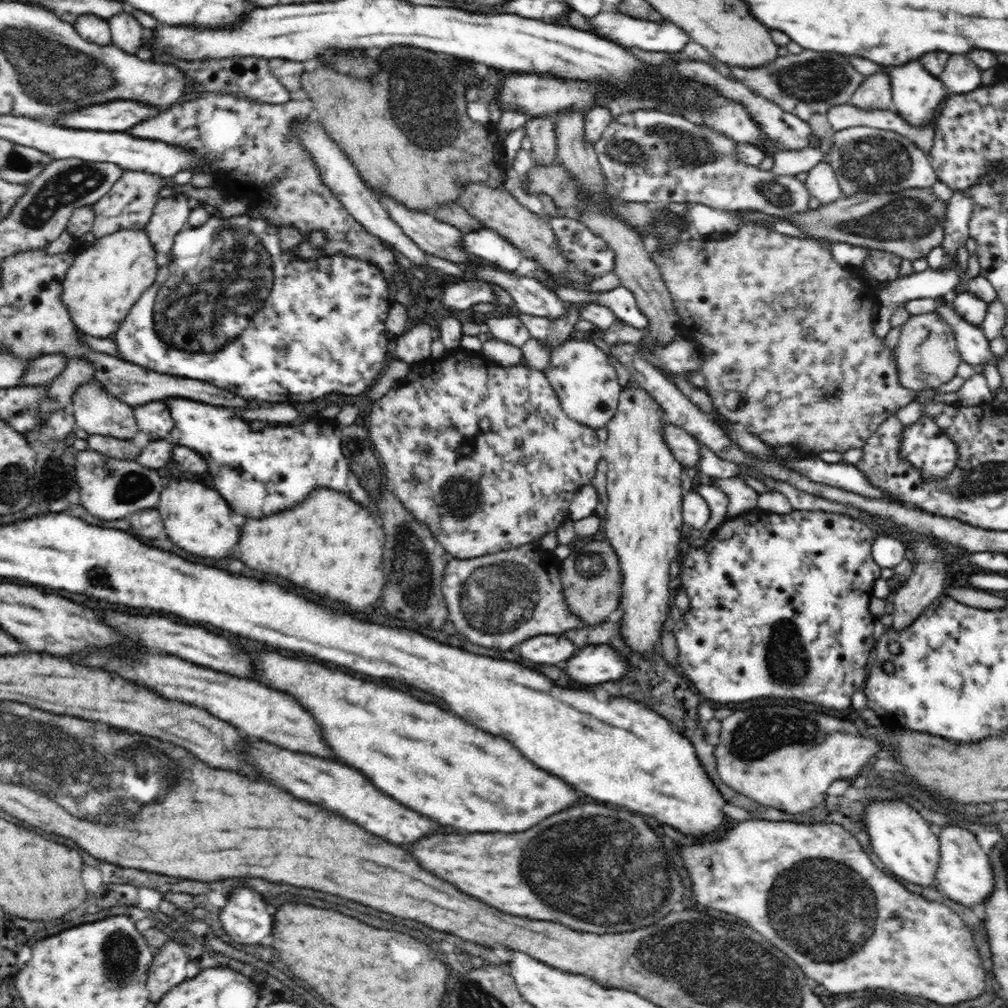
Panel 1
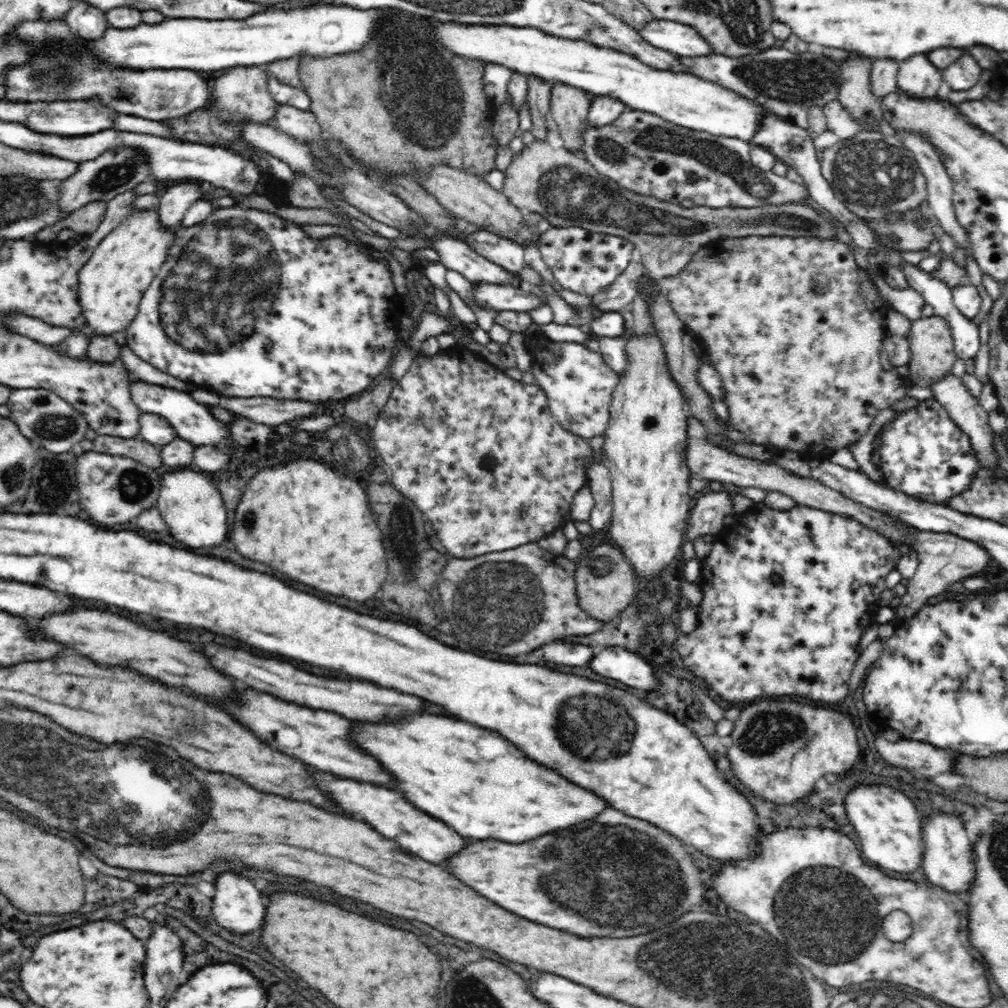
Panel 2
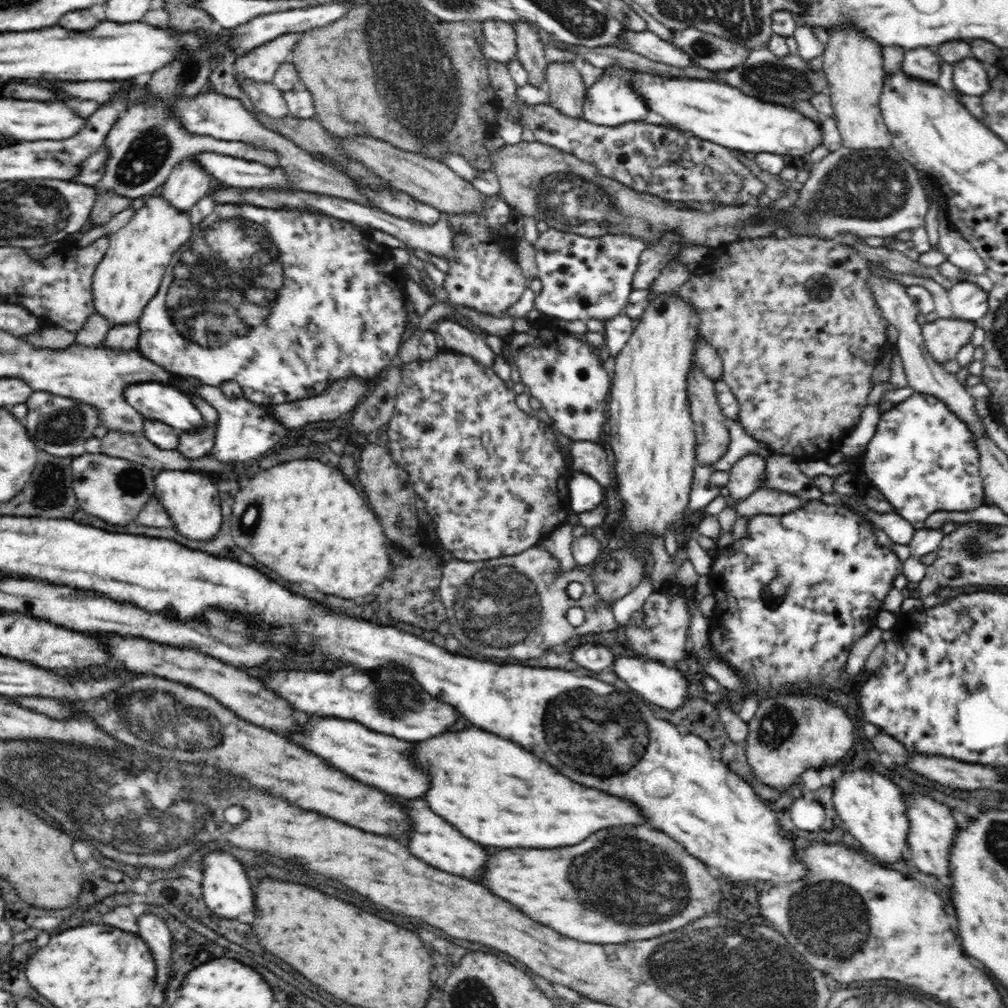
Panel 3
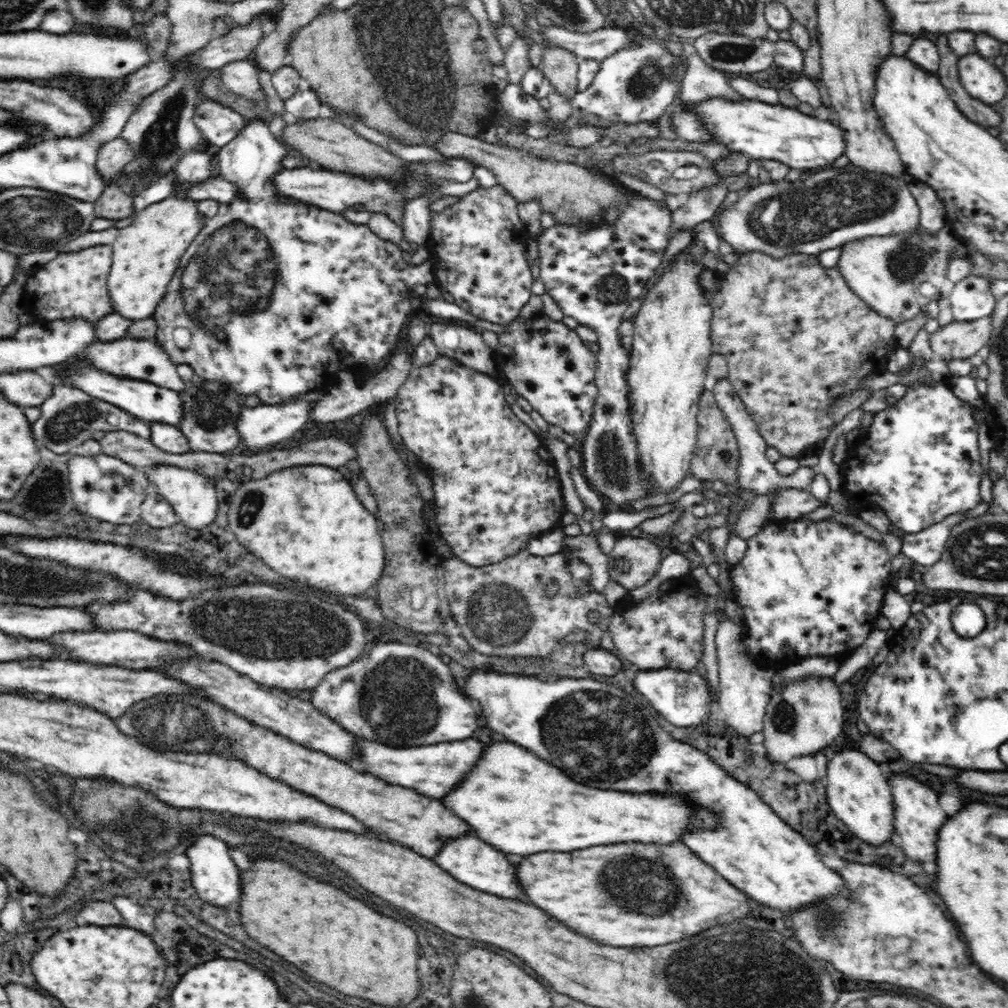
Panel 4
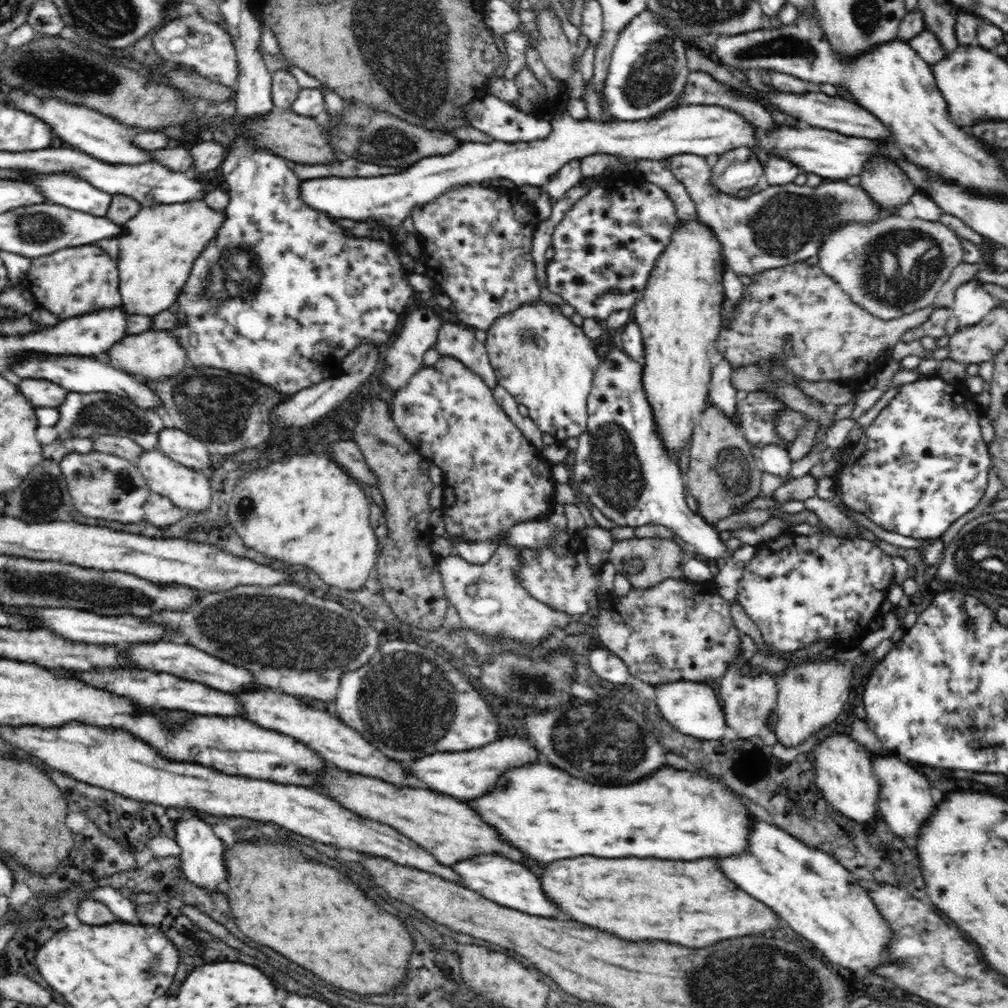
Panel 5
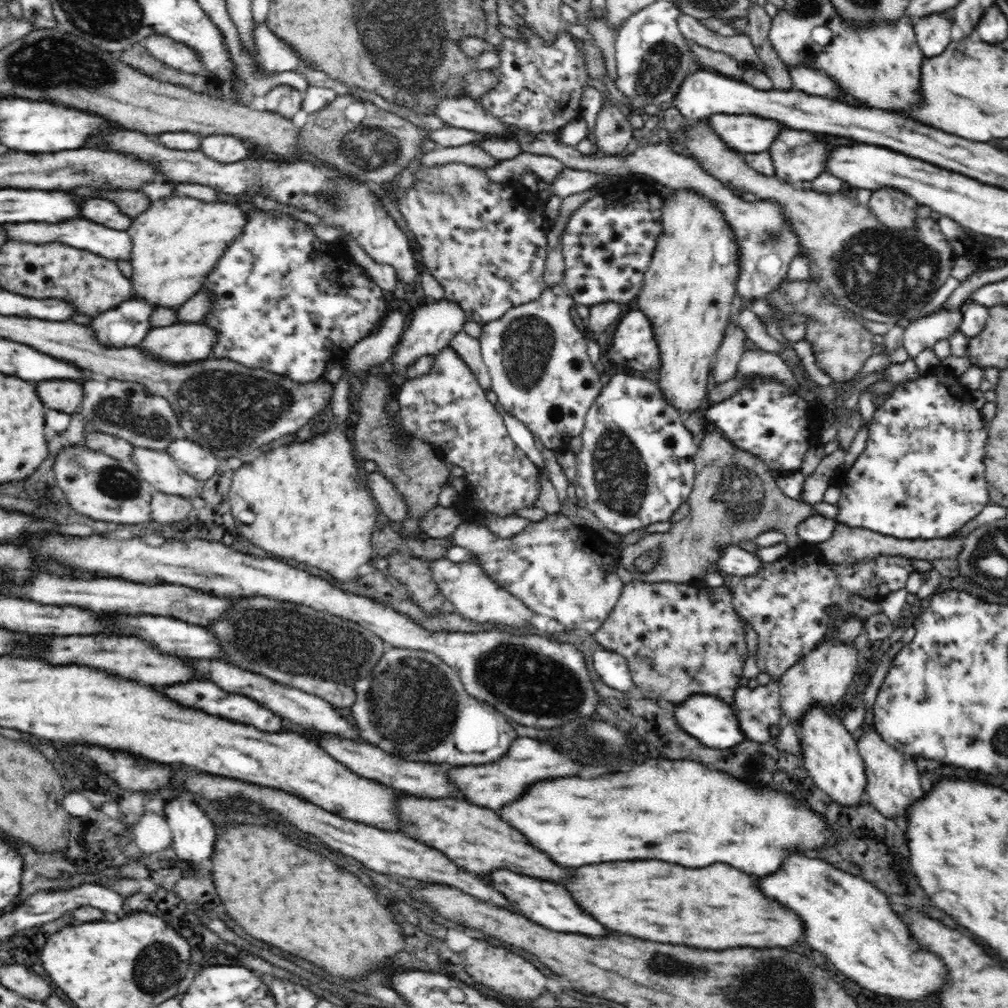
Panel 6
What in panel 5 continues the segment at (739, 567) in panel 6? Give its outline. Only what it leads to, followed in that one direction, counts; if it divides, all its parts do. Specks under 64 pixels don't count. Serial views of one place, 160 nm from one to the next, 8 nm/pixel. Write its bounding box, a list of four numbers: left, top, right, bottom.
[571,345,731,564]

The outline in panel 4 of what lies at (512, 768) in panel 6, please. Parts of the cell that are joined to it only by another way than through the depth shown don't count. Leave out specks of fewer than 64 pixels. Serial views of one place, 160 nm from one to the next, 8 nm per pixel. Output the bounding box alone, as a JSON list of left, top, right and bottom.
[356,738,486,798]

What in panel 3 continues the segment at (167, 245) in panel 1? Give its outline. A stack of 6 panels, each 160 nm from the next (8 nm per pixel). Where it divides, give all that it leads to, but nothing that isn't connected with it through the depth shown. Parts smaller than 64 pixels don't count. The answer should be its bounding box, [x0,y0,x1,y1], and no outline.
[158,159,210,212]

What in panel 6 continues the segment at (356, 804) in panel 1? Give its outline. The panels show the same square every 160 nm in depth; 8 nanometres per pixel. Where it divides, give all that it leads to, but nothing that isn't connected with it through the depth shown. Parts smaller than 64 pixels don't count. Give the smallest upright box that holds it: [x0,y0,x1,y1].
[484,870,612,938]

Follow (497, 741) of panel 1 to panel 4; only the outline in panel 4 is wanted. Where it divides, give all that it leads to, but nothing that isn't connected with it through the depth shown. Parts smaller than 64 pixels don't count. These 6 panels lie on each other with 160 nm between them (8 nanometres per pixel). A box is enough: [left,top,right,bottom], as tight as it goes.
[444,742,718,856]

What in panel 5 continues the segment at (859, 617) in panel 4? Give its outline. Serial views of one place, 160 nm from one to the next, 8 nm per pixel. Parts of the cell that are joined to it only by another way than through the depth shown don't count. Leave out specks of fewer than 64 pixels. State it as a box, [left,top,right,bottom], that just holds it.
[737,528,894,654]

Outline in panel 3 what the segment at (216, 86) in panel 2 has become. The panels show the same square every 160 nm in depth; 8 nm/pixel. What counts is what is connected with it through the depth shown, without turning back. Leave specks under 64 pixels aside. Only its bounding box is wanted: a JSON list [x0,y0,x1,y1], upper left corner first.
[235,33,297,86]

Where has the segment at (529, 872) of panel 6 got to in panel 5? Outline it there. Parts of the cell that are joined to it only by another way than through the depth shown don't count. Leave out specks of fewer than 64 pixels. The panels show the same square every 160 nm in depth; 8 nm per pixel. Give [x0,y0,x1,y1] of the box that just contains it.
[313,765,526,866]

